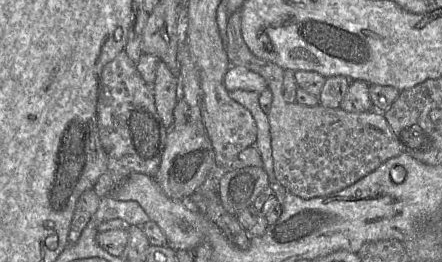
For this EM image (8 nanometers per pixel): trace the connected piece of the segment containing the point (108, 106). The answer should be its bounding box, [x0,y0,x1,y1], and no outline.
[97,50,167,176]

